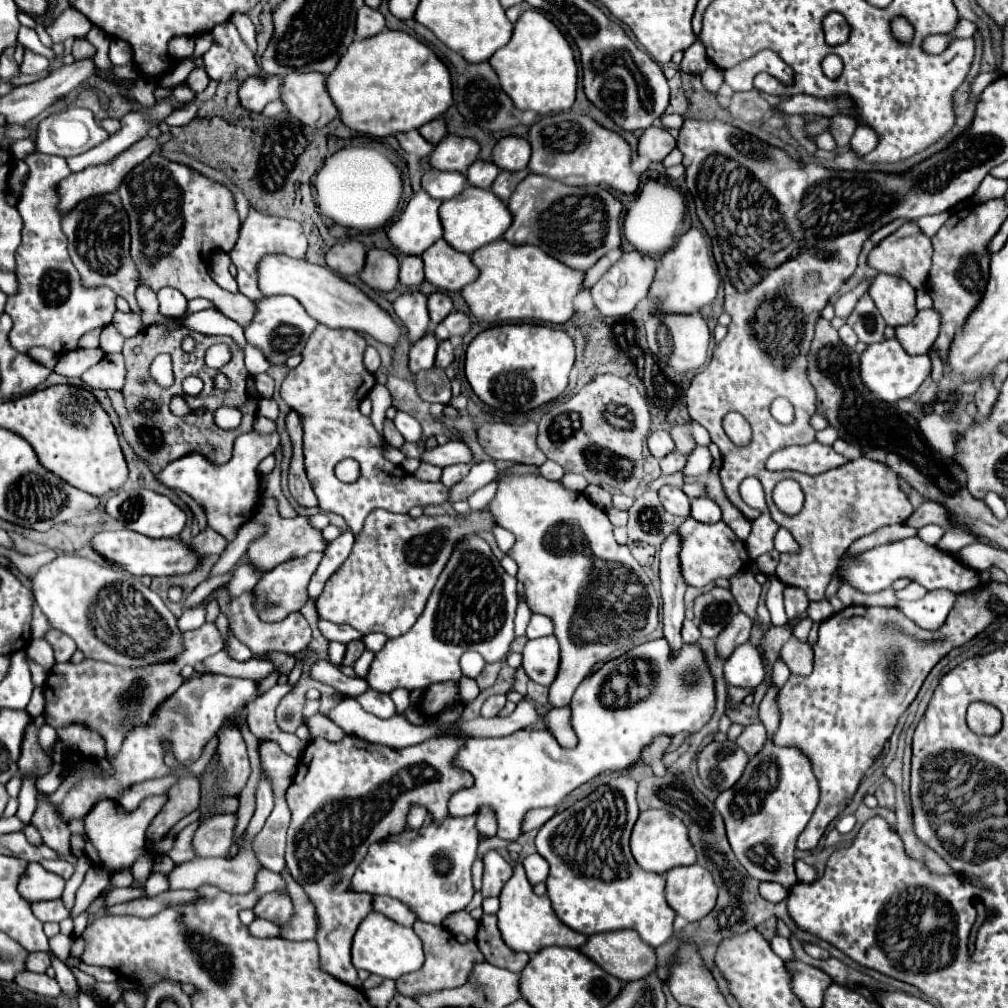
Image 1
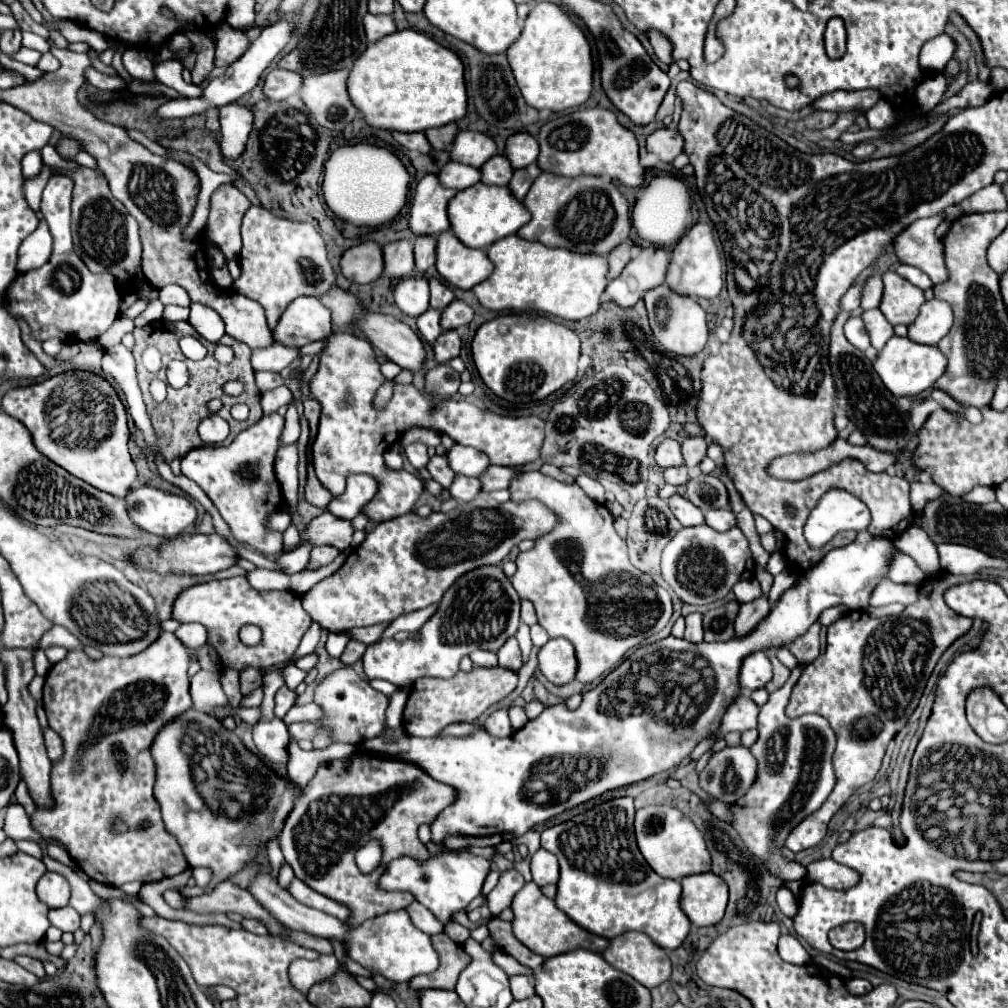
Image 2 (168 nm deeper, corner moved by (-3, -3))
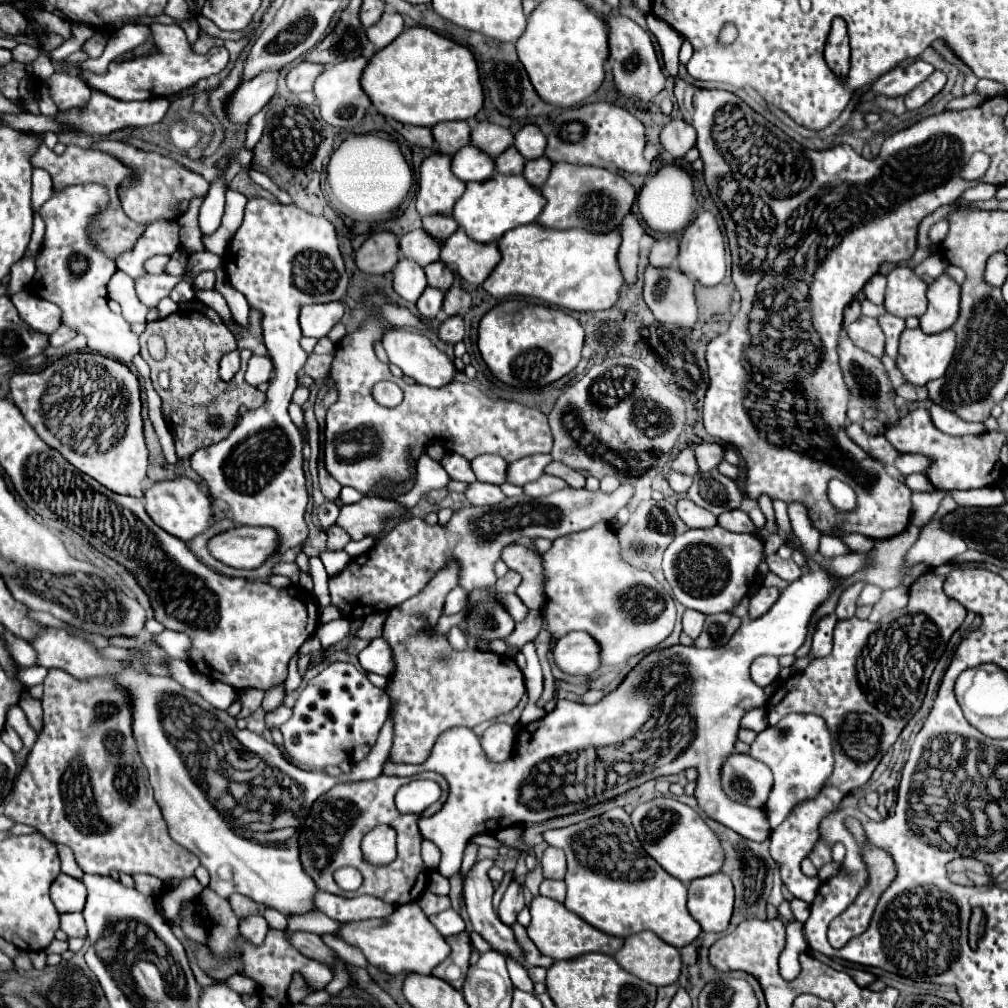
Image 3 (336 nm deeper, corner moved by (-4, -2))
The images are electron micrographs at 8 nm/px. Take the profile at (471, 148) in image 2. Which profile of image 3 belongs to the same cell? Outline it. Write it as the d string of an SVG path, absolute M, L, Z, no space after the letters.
M487 120L477 122L471 136L473 136L471 138L473 144L483 148L491 156L499 156L513 144L513 134L507 128L495 124L495 122L487 122Z

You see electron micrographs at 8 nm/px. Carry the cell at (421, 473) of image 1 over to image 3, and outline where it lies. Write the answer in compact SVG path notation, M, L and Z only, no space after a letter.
M445 454L445 458L443 458L441 464L451 474L453 480L463 480L463 482L475 482L477 480L475 474L473 474L473 470L471 470L471 462L465 460L459 454Z

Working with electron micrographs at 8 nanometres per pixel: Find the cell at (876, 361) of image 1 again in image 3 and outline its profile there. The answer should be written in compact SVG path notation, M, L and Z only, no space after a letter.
M905 328L899 340L897 366L911 384L927 384L945 374L955 352L955 330L925 334L921 328Z

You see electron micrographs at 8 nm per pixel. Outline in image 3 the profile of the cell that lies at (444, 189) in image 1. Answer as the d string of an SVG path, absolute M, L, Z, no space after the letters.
M469 144L453 156L453 174L463 182L483 182L495 174L495 158Z

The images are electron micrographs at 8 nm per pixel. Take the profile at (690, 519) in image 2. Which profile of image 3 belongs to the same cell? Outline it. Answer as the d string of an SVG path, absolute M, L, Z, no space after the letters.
M681 498L677 502L677 512L689 528L713 528L713 526L717 526L717 516L713 516L709 510L699 508L691 500Z

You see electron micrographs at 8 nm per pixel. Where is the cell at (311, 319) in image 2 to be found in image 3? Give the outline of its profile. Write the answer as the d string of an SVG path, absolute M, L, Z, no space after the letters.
M343 302L303 306L301 316L299 316L303 336L313 336L313 338L327 336L329 330L343 318L343 314L345 314Z

